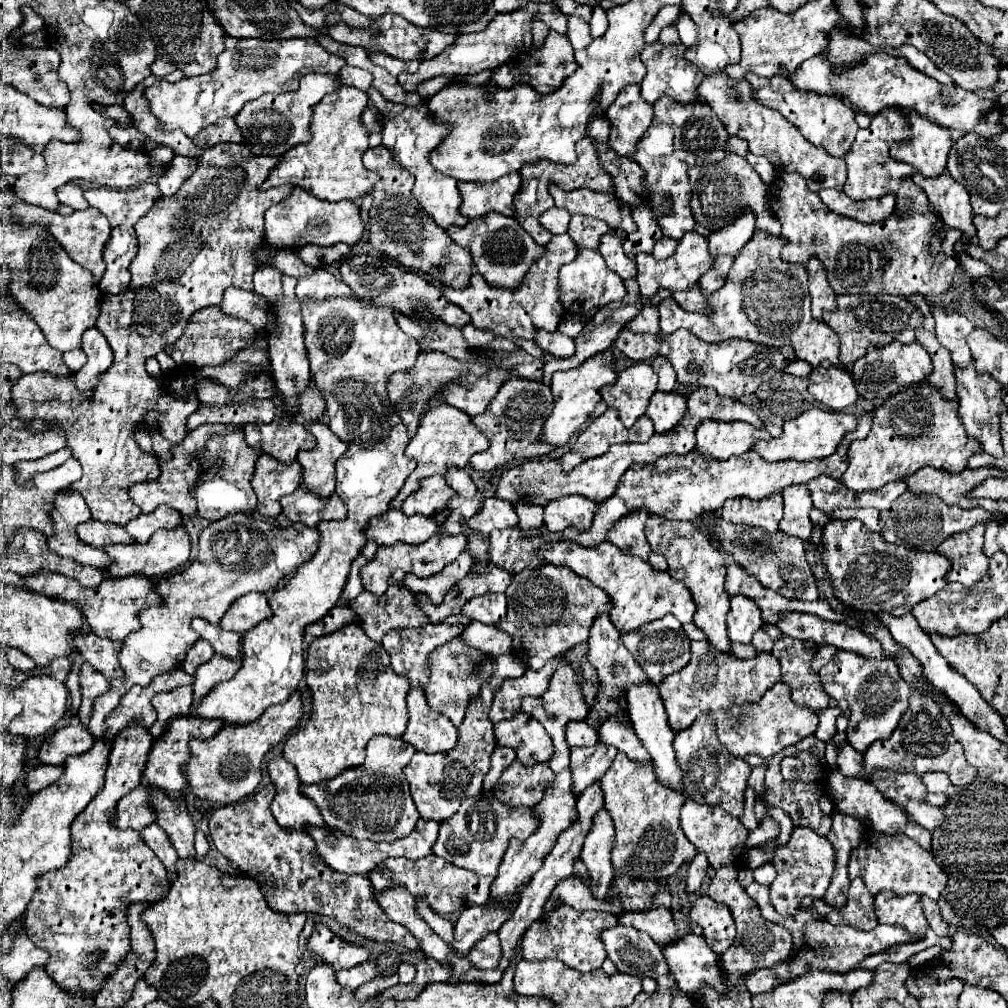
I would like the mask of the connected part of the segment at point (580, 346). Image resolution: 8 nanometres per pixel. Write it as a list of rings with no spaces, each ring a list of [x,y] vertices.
[[[630,279],[630,281],[626,281],[624,285],[626,285],[626,289],[630,289],[628,295],[626,295],[620,303],[614,303],[614,305],[610,303],[610,305],[606,305],[604,311],[598,311],[598,315],[596,315],[592,321],[588,321],[588,325],[584,325],[582,333],[574,339],[574,343],[576,343],[576,353],[574,353],[572,357],[554,357],[554,355],[546,353],[544,349],[540,349],[534,341],[514,341],[520,349],[524,349],[524,351],[530,353],[532,357],[544,361],[544,377],[542,377],[544,385],[550,385],[552,373],[556,373],[556,371],[566,371],[566,369],[572,369],[572,367],[578,367],[578,365],[582,365],[588,357],[594,357],[596,353],[602,353],[602,351],[606,351],[608,347],[612,347],[612,343],[614,343],[614,339],[616,339],[620,327],[624,327],[628,321],[632,321],[632,317],[636,317],[636,315],[640,313],[640,309],[642,309],[644,303],[642,303],[642,297],[640,297],[640,291],[638,291],[636,281]]]

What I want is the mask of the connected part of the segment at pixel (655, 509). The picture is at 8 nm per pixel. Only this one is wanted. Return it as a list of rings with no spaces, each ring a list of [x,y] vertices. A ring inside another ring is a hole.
[[[864,413],[858,419],[858,429],[852,433],[846,433],[844,439],[840,441],[836,453],[832,457],[824,457],[820,461],[808,461],[808,463],[798,463],[798,461],[764,461],[756,451],[748,451],[740,457],[730,457],[728,461],[704,461],[700,453],[692,453],[692,469],[690,467],[678,467],[674,471],[658,471],[650,467],[642,469],[628,469],[624,477],[620,479],[620,485],[616,489],[616,495],[598,503],[598,509],[594,513],[592,527],[588,531],[578,531],[574,527],[574,533],[560,533],[560,539],[576,541],[584,547],[600,545],[608,531],[614,527],[616,521],[620,521],[624,515],[630,515],[634,511],[648,511],[650,515],[660,515],[672,521],[694,521],[702,513],[714,513],[722,509],[724,501],[730,497],[750,497],[750,499],[764,499],[770,497],[772,493],[782,493],[788,485],[800,485],[806,483],[818,475],[830,475],[840,479],[848,467],[848,445],[854,439],[864,439],[870,433],[872,425],[872,415]]]

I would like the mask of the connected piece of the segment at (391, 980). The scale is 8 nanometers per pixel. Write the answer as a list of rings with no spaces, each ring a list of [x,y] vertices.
[[[392,975],[392,977],[376,977],[376,979],[364,983],[362,987],[358,987],[358,989],[354,991],[354,995],[356,995],[360,1001],[364,1001],[364,999],[370,999],[370,997],[378,995],[380,991],[396,985],[396,983],[398,983],[398,975]]]

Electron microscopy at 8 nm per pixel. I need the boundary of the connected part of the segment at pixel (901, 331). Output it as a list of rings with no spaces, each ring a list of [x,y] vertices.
[[[840,295],[838,311],[826,313],[824,323],[830,325],[840,337],[840,363],[844,367],[854,365],[856,359],[866,355],[866,347],[884,347],[892,341],[912,343],[916,341],[916,329],[924,323],[922,313],[904,297],[896,295]]]

